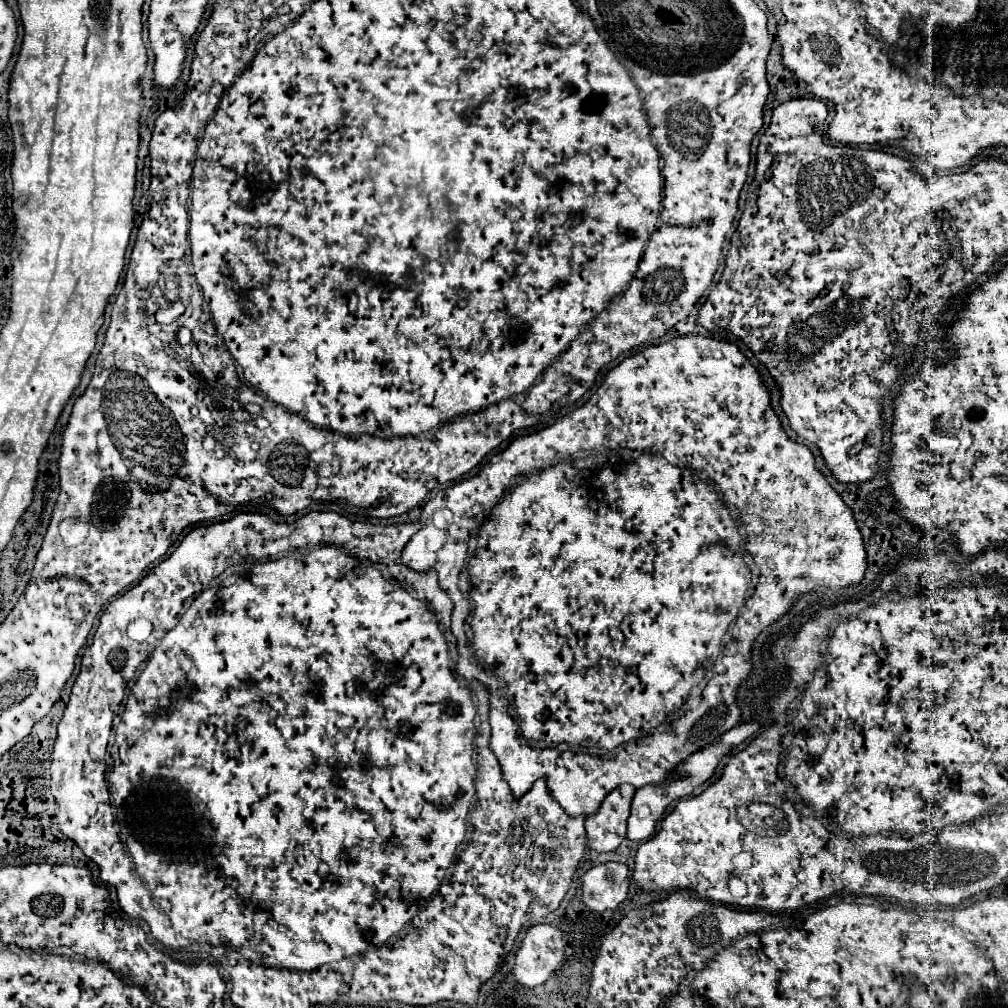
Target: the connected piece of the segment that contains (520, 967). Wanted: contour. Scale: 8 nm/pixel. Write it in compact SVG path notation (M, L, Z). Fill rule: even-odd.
M532 925L516 951L514 979L524 987L542 985L564 963L566 943L554 925Z

